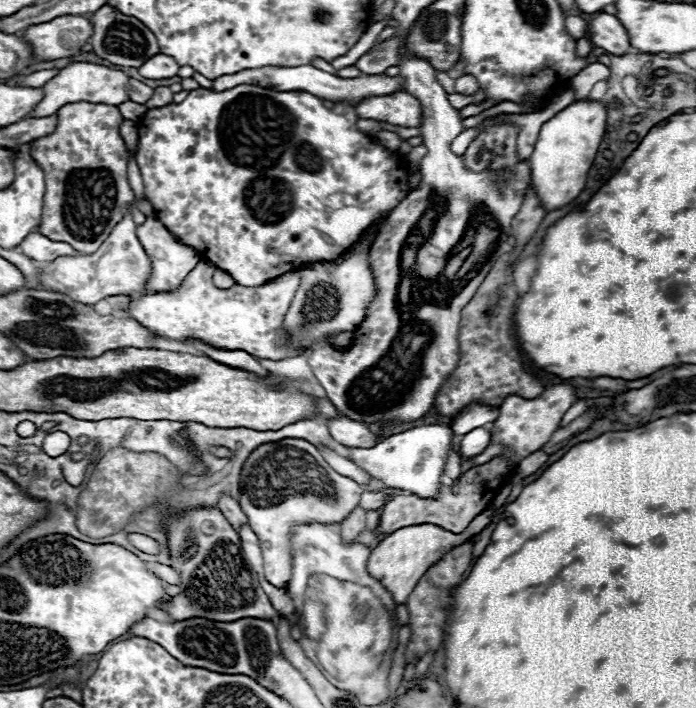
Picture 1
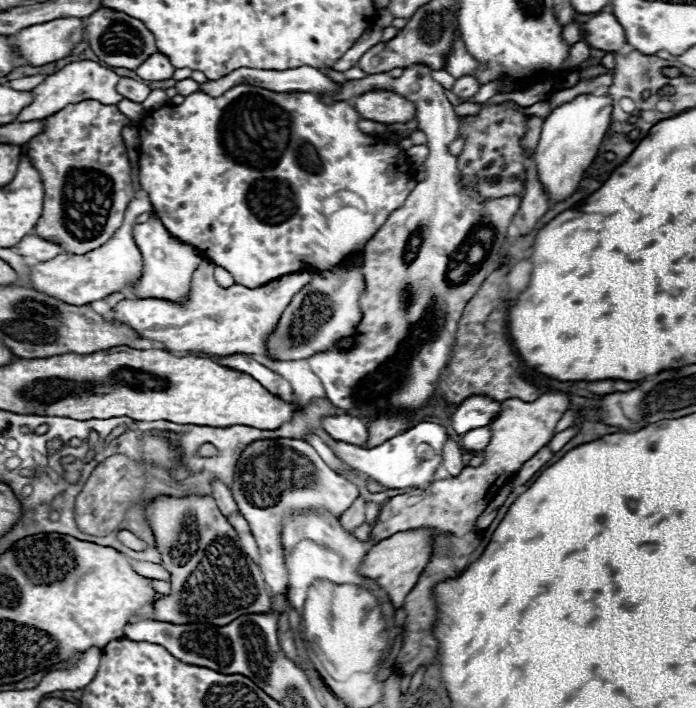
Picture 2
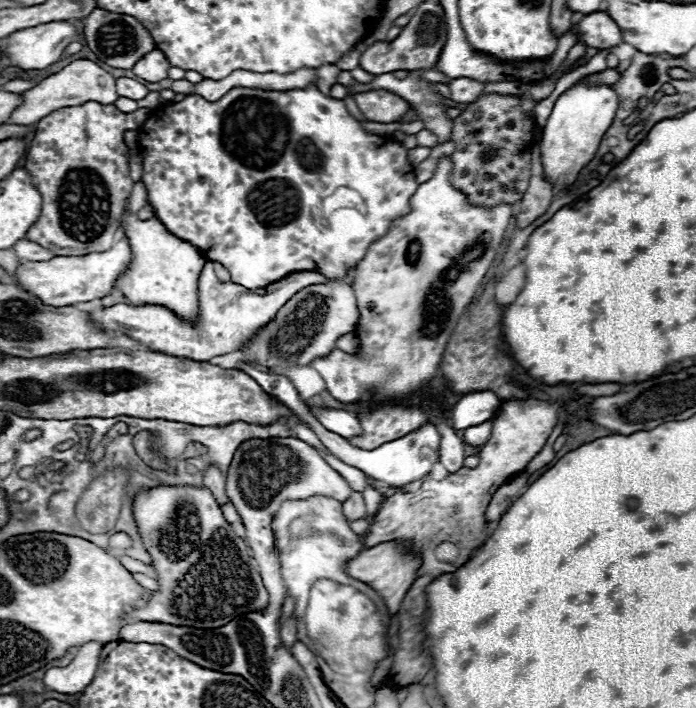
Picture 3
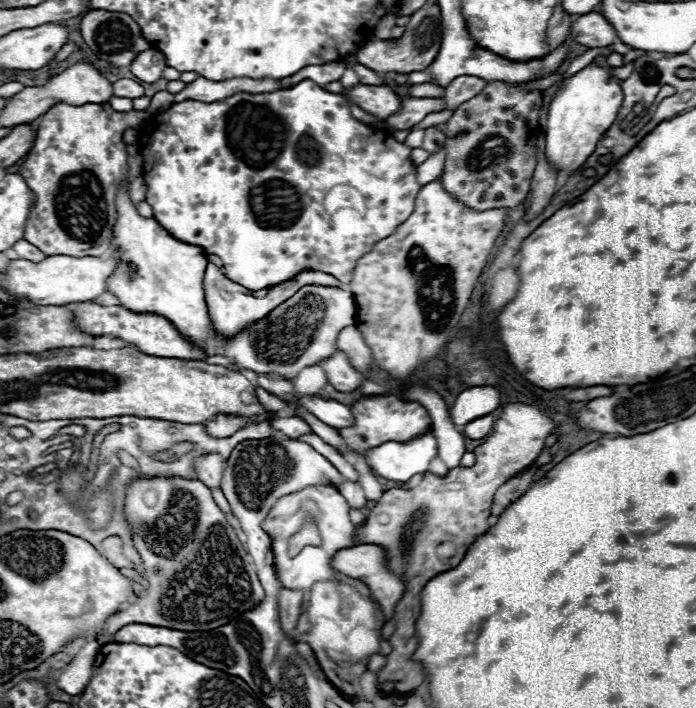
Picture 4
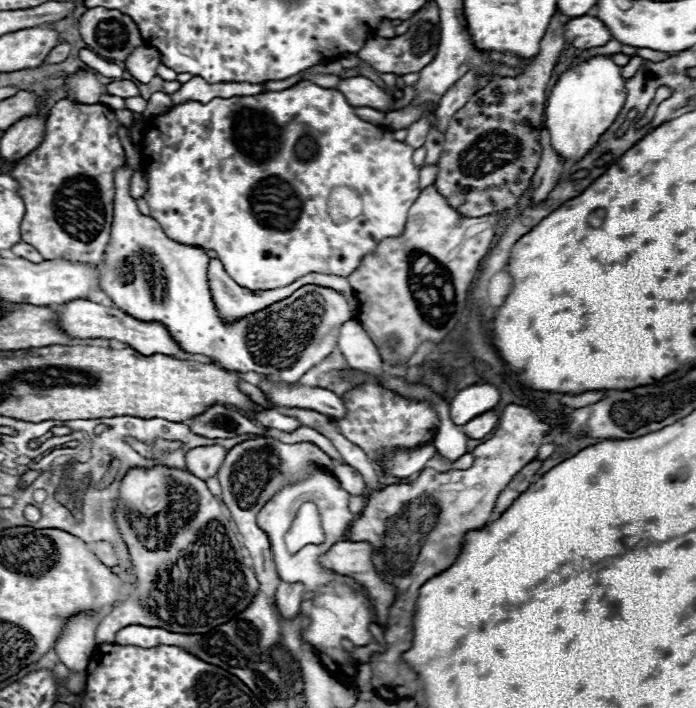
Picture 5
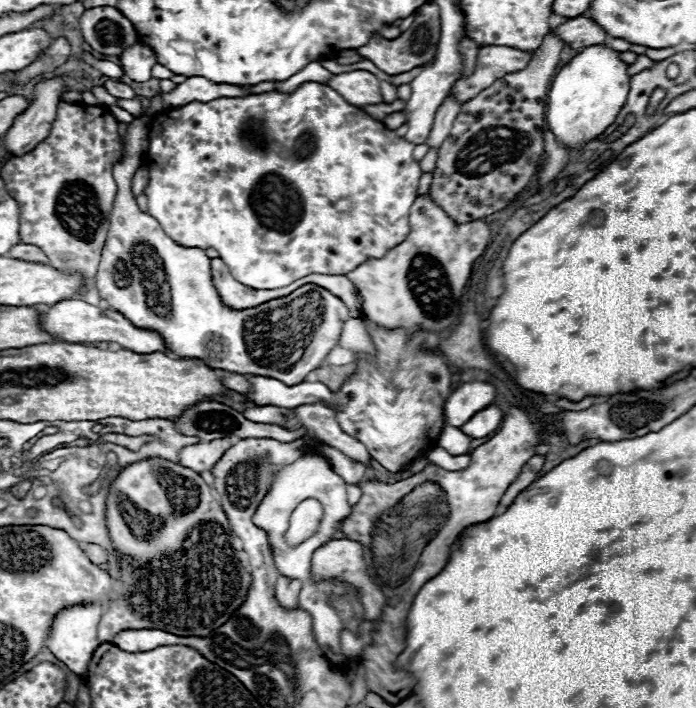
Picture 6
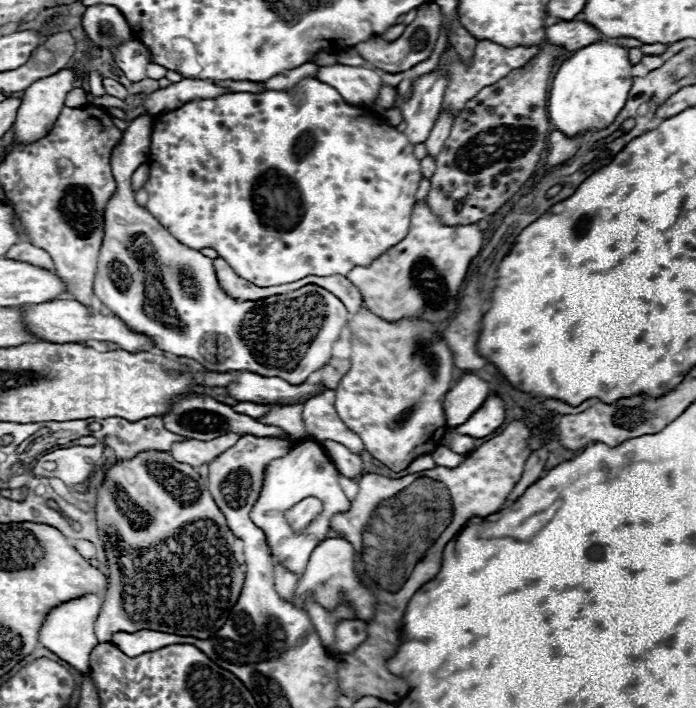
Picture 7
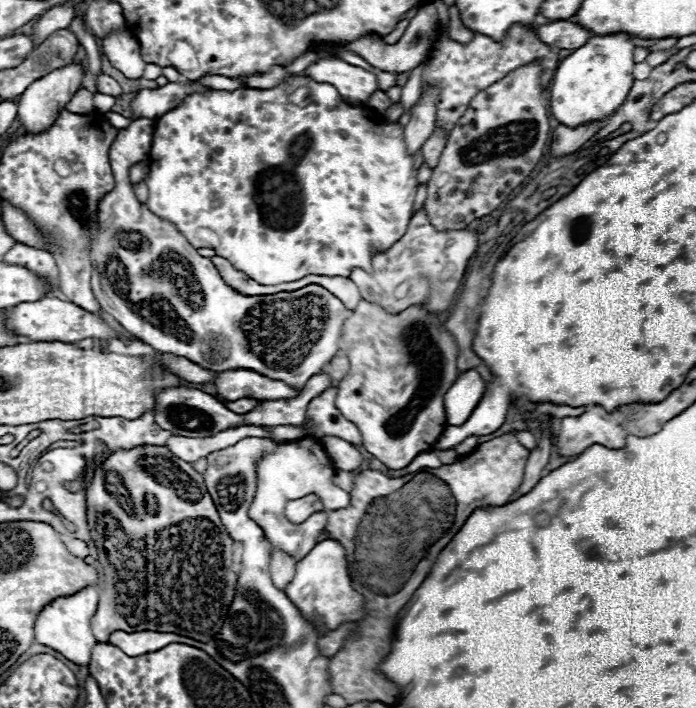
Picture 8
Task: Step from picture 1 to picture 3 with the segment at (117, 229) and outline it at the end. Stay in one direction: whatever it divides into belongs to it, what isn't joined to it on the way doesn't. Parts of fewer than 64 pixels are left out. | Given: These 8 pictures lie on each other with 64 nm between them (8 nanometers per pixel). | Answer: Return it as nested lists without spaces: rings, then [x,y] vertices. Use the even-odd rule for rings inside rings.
[[[142,182],[134,184],[134,190],[130,194],[130,204],[128,204],[128,212],[130,214],[138,214],[144,206],[148,204],[148,196],[146,196],[146,188]],[[126,234],[106,252],[92,252],[86,256],[54,256],[44,262],[22,262],[16,270],[16,284],[26,292],[40,298],[50,306],[70,306],[80,302],[90,302],[96,298],[104,298],[114,290],[116,280],[122,272],[126,272],[132,264],[132,248],[128,244]]]

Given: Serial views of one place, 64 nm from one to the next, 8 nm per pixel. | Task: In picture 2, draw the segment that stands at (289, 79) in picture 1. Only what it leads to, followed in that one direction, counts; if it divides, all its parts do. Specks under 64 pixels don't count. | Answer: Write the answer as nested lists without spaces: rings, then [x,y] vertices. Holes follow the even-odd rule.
[[[312,66],[288,68],[288,70],[258,70],[258,68],[238,68],[228,76],[218,80],[208,80],[200,86],[202,92],[210,96],[220,96],[222,92],[238,84],[258,84],[260,88],[270,88],[272,92],[318,92],[334,96],[344,84],[334,82],[322,70]]]

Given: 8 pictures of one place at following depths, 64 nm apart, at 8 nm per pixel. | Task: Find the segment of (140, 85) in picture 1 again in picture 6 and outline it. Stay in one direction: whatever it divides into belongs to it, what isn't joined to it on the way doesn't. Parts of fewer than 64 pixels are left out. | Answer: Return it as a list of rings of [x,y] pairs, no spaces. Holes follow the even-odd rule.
[[[108,80],[108,82],[104,84],[104,88],[106,88],[112,96],[116,96],[116,98],[134,98],[134,96],[136,96],[136,92],[134,92],[128,84],[118,82],[118,80]]]

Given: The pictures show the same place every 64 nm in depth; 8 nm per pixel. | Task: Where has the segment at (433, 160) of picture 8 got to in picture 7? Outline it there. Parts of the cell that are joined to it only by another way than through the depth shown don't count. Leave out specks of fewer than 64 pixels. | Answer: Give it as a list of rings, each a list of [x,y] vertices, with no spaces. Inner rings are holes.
[[[442,112],[428,136],[428,140],[424,142],[424,146],[428,148],[428,154],[430,156],[438,156],[438,152],[442,150],[448,134],[450,134],[450,128],[452,128],[452,122],[454,122],[454,114],[452,112]]]

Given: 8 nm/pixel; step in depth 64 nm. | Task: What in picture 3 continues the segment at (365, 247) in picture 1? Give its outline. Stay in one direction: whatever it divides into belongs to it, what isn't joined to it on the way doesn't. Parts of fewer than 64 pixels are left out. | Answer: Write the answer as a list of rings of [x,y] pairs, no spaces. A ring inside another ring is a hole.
[[[348,278],[342,280],[328,280],[322,284],[312,284],[300,290],[294,298],[290,298],[276,318],[264,326],[256,338],[248,344],[244,350],[248,356],[248,362],[272,368],[272,366],[302,366],[310,364],[314,358],[326,356],[334,350],[334,344],[340,336],[350,334],[356,330],[358,324],[358,306],[356,296],[352,290],[352,282]]]

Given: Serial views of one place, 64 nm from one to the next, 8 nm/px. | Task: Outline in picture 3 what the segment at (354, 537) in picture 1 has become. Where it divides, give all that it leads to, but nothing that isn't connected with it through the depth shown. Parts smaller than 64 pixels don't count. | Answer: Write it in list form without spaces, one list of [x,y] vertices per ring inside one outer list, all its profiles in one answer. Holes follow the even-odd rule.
[[[354,492],[346,504],[344,504],[344,516],[348,522],[354,522],[354,520],[360,520],[366,516],[366,506],[364,506],[364,498],[360,492]]]

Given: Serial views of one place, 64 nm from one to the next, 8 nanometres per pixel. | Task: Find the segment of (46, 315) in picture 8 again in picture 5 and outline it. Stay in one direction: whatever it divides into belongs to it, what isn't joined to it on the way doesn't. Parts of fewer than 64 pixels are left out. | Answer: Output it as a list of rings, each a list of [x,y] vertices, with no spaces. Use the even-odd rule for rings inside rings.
[[[72,300],[66,302],[60,310],[58,310],[58,320],[60,320],[60,328],[72,336],[72,338],[108,338],[108,340],[118,340],[128,344],[130,348],[142,352],[144,356],[152,356],[154,352],[162,352],[166,356],[176,356],[176,354],[184,354],[184,350],[178,346],[178,342],[170,336],[168,328],[164,324],[158,322],[144,322],[144,320],[134,320],[132,316],[126,316],[126,312],[122,312],[120,308],[106,308],[102,304],[94,304],[90,300]]]

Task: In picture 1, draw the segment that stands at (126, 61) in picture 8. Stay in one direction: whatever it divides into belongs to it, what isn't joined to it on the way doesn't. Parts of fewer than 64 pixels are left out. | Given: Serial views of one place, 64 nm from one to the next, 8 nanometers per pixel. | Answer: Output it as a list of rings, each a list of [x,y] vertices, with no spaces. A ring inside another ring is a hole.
[[[158,54],[158,56],[152,56],[146,64],[142,64],[138,68],[138,72],[144,76],[144,78],[150,78],[150,80],[160,80],[160,78],[172,78],[172,76],[178,76],[178,62],[172,58],[172,56],[166,56],[166,54]]]

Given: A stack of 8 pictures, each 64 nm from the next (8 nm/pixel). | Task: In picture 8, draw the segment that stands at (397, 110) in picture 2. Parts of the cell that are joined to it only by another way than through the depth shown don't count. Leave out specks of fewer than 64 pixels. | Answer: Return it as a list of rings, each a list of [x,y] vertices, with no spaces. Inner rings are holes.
[[[340,58],[318,60],[304,70],[304,76],[336,86],[340,96],[350,104],[364,104],[378,90],[378,78],[374,72],[352,66]]]

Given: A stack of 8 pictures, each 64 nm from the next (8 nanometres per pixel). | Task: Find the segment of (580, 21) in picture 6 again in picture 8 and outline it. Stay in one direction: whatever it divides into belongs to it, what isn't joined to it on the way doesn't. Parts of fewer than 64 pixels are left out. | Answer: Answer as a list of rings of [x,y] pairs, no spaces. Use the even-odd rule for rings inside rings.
[[[556,20],[556,22],[544,24],[538,28],[538,38],[544,44],[564,48],[564,50],[576,50],[582,44],[586,44],[592,36],[594,36],[594,32],[586,30],[580,24],[568,22],[568,20]]]

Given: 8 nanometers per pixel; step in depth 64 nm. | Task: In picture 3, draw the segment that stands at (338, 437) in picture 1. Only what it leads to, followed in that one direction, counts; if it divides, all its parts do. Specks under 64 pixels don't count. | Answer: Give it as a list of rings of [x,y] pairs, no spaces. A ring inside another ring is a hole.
[[[312,408],[314,416],[322,422],[322,426],[346,440],[358,436],[358,432],[362,432],[360,420],[356,416],[352,416],[346,410],[330,410],[330,408]]]

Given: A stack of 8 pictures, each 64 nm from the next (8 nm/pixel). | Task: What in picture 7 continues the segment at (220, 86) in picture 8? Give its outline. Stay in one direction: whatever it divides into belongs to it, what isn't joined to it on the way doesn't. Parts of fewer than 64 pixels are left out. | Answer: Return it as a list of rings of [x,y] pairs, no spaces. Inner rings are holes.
[[[222,80],[222,82],[216,82],[218,86],[224,86],[224,88],[230,88],[234,92],[262,92],[266,90],[264,84],[258,84],[258,82],[234,82],[234,80]]]

